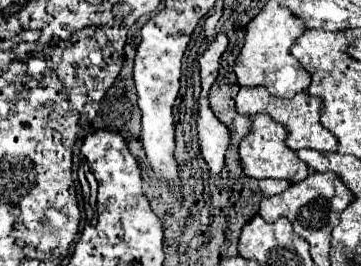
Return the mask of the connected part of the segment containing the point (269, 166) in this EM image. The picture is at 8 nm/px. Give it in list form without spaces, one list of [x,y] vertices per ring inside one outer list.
[[[256,114],[252,118],[252,134],[240,142],[240,162],[242,162],[244,174],[256,180],[260,178],[288,178],[292,182],[304,180],[308,176],[308,166],[304,160],[296,156],[292,148],[288,148],[286,136],[288,132],[282,124],[278,124],[266,114]]]

